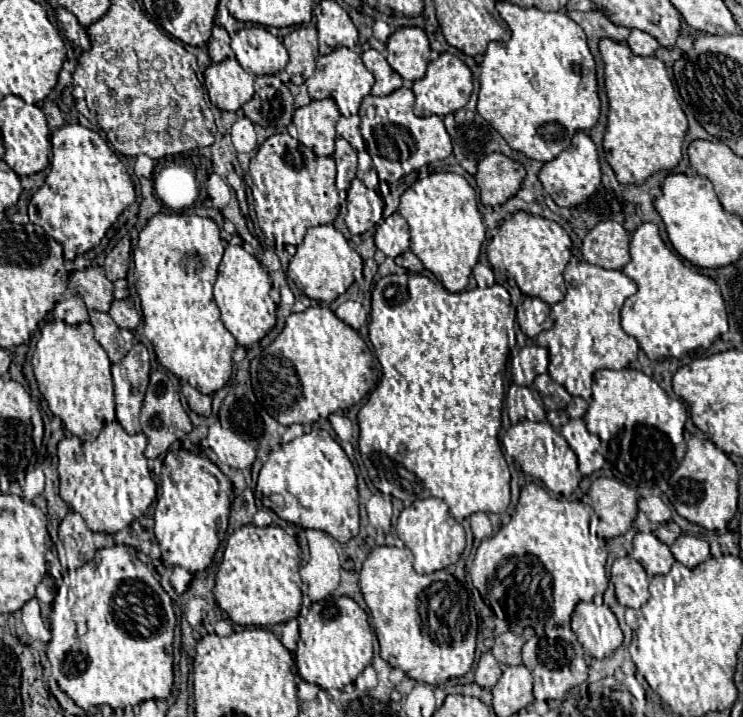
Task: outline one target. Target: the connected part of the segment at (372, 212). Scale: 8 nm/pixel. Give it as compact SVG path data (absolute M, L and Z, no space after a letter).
M353 180L347 190L347 214L345 224L349 232L363 234L382 219L384 203L380 194L363 186L361 180Z

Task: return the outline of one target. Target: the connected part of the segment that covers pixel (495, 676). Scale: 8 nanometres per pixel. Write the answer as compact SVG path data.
M485 652L479 662L477 662L477 670L475 670L475 684L479 684L485 690L493 690L493 686L497 684L497 680L501 678L501 666L495 660L495 656L491 652Z

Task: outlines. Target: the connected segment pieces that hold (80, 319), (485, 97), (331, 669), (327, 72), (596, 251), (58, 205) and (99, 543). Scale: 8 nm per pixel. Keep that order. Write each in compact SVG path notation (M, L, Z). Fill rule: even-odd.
M71 296L65 300L67 304L67 310L65 310L65 322L75 326L75 324L83 324L89 320L89 314L87 314L87 308L83 304L83 300L79 296Z
M497 2L501 18L511 28L509 42L491 42L481 64L481 90L477 112L505 138L505 142L531 160L551 162L569 148L575 132L589 132L601 114L597 90L597 66L587 46L587 36L565 12L543 12L537 8L521 10L509 2Z
M341 596L315 602L311 604L309 614L305 618L299 616L297 620L301 638L295 650L295 664L299 676L305 682L313 682L323 690L343 690L347 684L355 682L355 678L365 670L365 666L371 664L373 632L369 628L365 610L359 608L353 598Z
M341 46L341 48L335 48L331 54L325 54L325 56L317 58L317 70L305 84L307 84L311 100L333 98L339 106L339 112L343 116L351 116L351 114L357 114L357 110L361 106L361 100L371 92L373 82L375 82L375 78L365 68L361 58L353 50Z
M599 222L583 240L583 258L589 264L621 270L629 258L629 234L619 222Z
M67 124L53 132L53 160L45 184L29 202L29 218L63 246L65 260L99 246L119 214L135 202L135 186L119 156L93 130Z
M71 510L63 518L63 522L59 526L57 550L59 550L59 560L65 566L79 568L81 564L93 560L93 556L99 548L107 548L107 546L109 546L107 534L91 532L87 528L85 520L77 512Z

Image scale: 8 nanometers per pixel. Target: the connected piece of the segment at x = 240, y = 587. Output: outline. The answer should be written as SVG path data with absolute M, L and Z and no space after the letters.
M253 524L241 526L227 542L223 562L217 570L215 578L215 600L223 612L227 612L229 620L241 626L273 626L287 622L291 618L299 616L301 610L301 578L299 578L299 564L301 564L301 552L295 536L289 536L279 526L267 526L259 528Z

